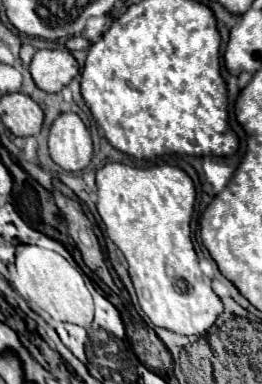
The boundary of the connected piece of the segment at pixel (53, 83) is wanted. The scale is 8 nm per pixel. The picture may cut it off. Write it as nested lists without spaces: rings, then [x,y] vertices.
[[[40,49],[30,63],[34,83],[48,93],[58,93],[78,75],[78,63],[68,51]]]

